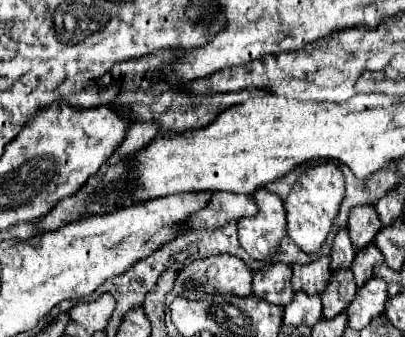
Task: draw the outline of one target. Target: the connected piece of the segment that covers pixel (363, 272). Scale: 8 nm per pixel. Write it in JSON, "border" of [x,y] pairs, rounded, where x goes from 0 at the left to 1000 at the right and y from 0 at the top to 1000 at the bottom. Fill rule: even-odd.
{"border":[[[909,724],[899,742],[879,748],[879,766],[869,777],[869,807],[874,807],[879,843],[894,849],[919,819],[919,795],[938,777],[948,777],[948,760],[923,724]]]}

